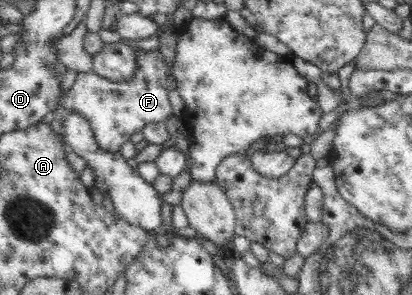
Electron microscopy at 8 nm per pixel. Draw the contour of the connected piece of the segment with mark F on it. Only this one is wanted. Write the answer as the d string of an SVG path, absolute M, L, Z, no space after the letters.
M144 45L135 52L138 68L133 79L116 82L93 70L80 72L66 93L62 106L69 112L78 112L90 122L98 144L107 152L118 155L118 150L147 124L162 123L172 117L172 88L168 88L169 66L162 52L153 45Z

